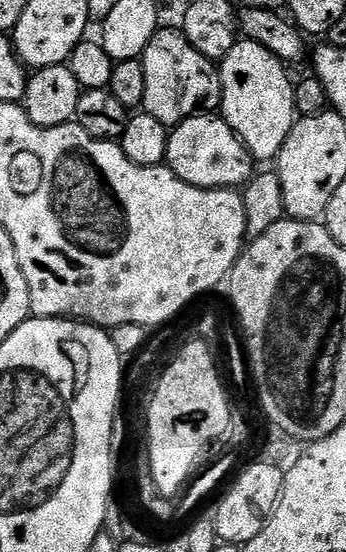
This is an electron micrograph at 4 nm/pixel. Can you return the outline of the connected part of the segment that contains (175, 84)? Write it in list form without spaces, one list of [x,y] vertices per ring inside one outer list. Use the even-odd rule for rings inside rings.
[[[160,27],[153,34],[149,46],[145,46],[141,59],[145,70],[145,98],[141,108],[157,118],[157,122],[174,126],[190,116],[218,109],[222,105],[223,91],[216,61],[205,58],[205,54],[197,54],[182,31]]]

